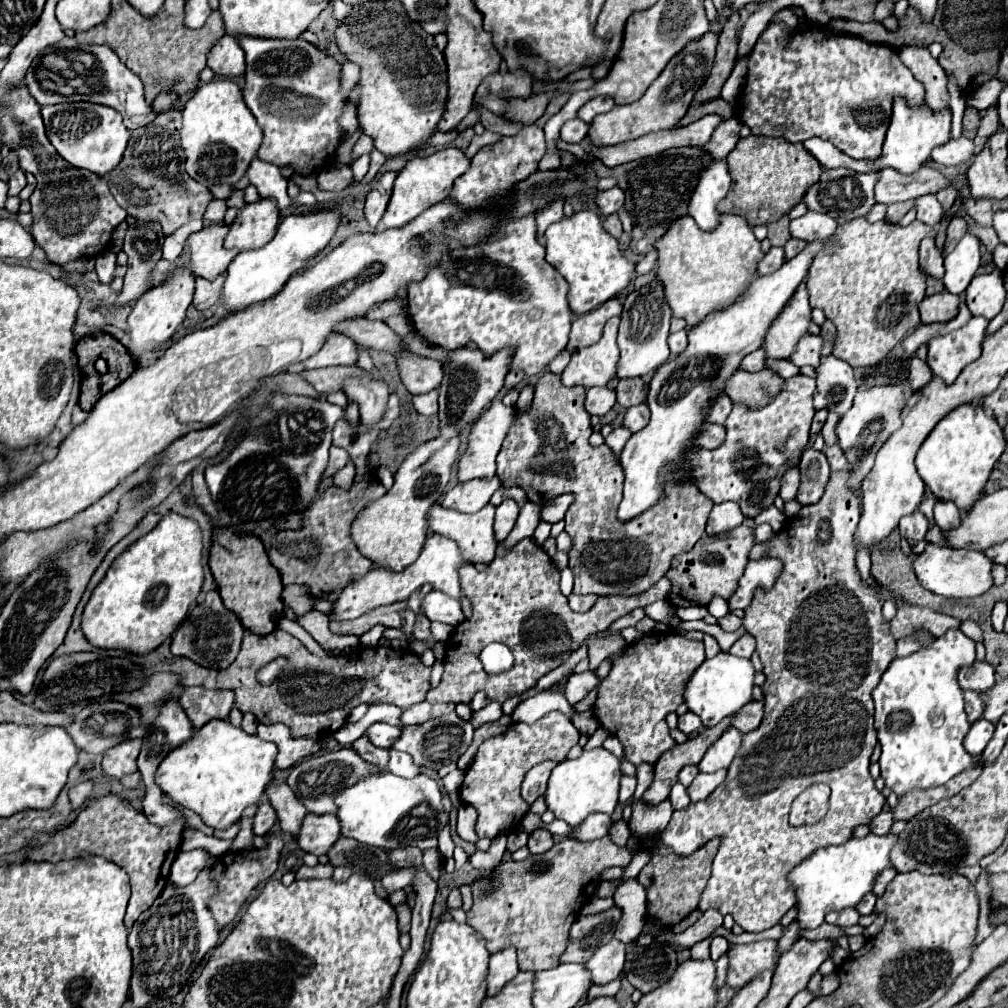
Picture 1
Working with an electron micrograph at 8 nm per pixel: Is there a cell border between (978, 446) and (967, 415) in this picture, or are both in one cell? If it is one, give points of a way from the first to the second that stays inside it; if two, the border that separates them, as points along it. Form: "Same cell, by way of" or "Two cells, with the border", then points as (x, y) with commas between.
Same cell, by way of (965, 431)

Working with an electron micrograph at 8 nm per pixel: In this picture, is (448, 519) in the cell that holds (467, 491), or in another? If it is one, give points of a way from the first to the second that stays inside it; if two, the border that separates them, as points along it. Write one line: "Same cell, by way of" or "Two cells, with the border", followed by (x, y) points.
Two cells, with the border (439, 503), (442, 508), (456, 509), (457, 511), (467, 513), (479, 512), (484, 506), (486, 506), (487, 503), (489, 503)

